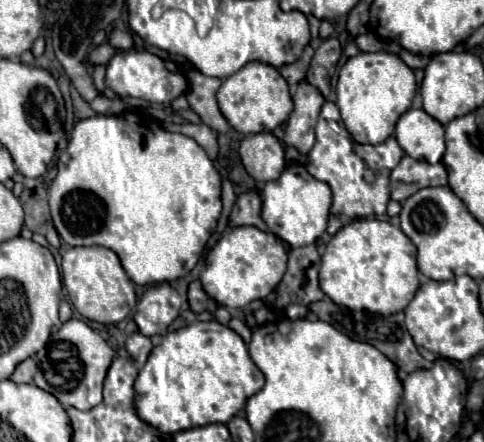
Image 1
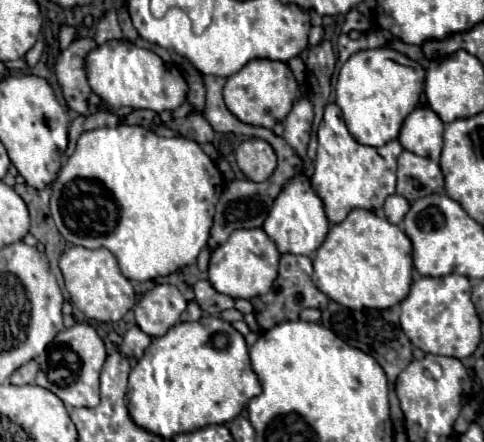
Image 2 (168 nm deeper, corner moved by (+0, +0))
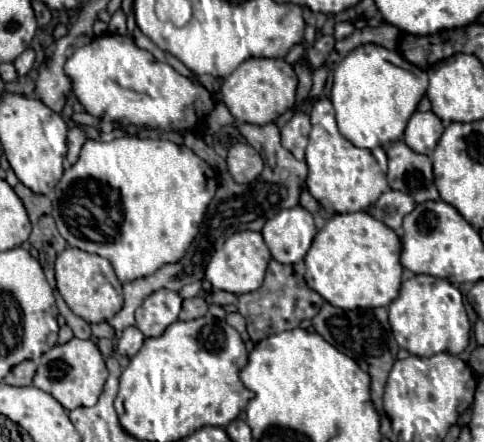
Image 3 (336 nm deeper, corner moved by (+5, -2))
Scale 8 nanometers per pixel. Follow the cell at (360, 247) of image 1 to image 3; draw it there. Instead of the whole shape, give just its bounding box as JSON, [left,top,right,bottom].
[305,214,403,310]

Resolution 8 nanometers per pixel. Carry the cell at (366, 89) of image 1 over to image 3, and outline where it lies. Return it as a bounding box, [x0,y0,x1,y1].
[331,44,427,150]

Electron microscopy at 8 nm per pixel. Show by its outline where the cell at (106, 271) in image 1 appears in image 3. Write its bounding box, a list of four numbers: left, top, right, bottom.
[55,246,123,324]

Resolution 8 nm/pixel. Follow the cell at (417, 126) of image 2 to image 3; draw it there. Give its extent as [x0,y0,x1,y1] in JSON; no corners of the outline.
[403,112,443,156]

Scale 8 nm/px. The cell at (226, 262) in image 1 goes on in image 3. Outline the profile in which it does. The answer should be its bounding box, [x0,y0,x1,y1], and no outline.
[205,230,271,296]

